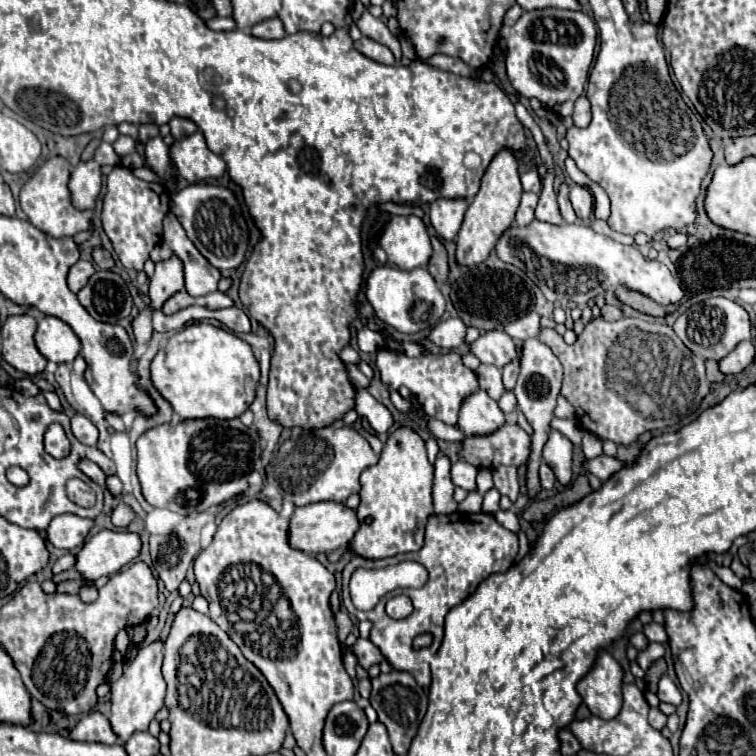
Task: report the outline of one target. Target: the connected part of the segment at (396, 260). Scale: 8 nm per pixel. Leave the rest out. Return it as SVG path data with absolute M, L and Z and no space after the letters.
M393 215L379 245L385 249L389 263L407 271L427 265L431 257L429 235L417 215Z

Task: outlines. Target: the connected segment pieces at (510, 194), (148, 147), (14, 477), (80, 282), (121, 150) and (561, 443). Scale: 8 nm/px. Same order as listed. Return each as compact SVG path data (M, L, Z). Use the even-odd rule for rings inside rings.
M503 149L501 153L495 155L495 159L491 161L489 169L483 175L481 181L481 189L475 195L475 199L471 201L463 225L459 229L457 235L457 263L461 263L461 267L473 267L477 263L483 263L497 245L497 239L501 239L501 235L513 225L515 221L515 211L519 207L519 199L521 199L521 181L519 181L519 163L515 159L515 155L507 149Z
M153 137L145 143L145 153L147 153L147 163L151 169L161 177L169 169L169 155L167 155L167 145L163 143L161 137Z
M9 467L6 472L6 477L9 479L10 483L17 485L17 487L23 487L23 485L27 485L27 481L29 481L27 473L25 473L23 469L19 469L19 467Z
M77 261L77 263L69 269L69 275L67 275L69 289L71 289L73 293L81 291L81 287L85 287L85 283L91 279L93 273L95 273L93 263L89 263L89 261Z
M119 135L117 141L113 143L113 147L115 147L115 151L123 157L123 155L129 155L129 153L135 151L135 141L133 141L133 137L129 137L129 135Z
M551 431L549 441L543 447L543 461L553 469L557 481L563 487L571 487L573 483L573 445L559 431Z

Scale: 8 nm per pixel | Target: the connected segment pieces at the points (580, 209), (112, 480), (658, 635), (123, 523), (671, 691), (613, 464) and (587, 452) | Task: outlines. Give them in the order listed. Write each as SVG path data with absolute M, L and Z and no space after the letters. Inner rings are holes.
M579 185L571 187L569 199L579 219L589 219L593 215L593 195L587 187L579 187Z
M107 475L107 479L105 479L105 489L107 489L113 497L123 495L123 483L121 483L121 479L119 479L117 475Z
M647 623L645 629L643 629L643 633L645 633L645 637L647 637L649 641L657 641L657 643L665 643L665 641L667 641L665 629L663 629L663 625L659 625L659 623Z
M121 503L115 511L113 511L113 525L117 527L117 529L125 529L131 521L133 521L133 511L125 505L125 503Z
M661 677L659 679L659 687L657 687L657 697L665 703L673 703L675 707L681 703L681 693L675 687L675 683L669 677Z
M601 455L597 459L591 459L585 463L585 469L593 475L597 475L601 481L609 481L617 471L621 471L623 467L627 467L629 463L623 463L619 461L617 457L607 457L607 455Z
M585 433L583 435L583 443L581 443L581 447L583 447L583 455L587 457L587 459L591 459L593 455L601 455L603 453L603 449L601 449L601 439L597 437L597 435L593 435L593 433Z

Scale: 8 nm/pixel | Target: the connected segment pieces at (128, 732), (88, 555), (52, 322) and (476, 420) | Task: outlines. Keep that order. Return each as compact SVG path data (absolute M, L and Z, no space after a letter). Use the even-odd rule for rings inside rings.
M157 639L149 645L139 647L133 661L125 663L123 675L111 685L111 725L113 731L119 735L119 739L125 743L135 731L147 731L149 721L155 717L155 713L163 707L165 697L165 681L161 675L161 663L163 663L163 641Z
M99 531L75 553L75 569L81 577L95 581L117 573L139 555L139 535L129 531Z
M43 317L39 321L35 343L41 355L53 363L71 363L81 351L81 343L73 329L57 317Z
M483 389L467 395L459 409L459 427L465 435L485 435L493 433L505 423L505 415Z

